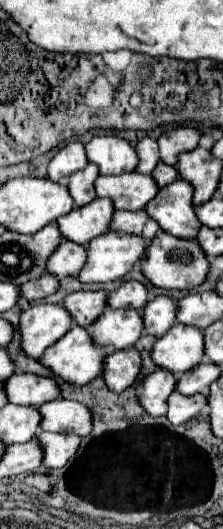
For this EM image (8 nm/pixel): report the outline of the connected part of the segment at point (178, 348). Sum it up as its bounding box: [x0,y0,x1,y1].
[151,322,205,374]

